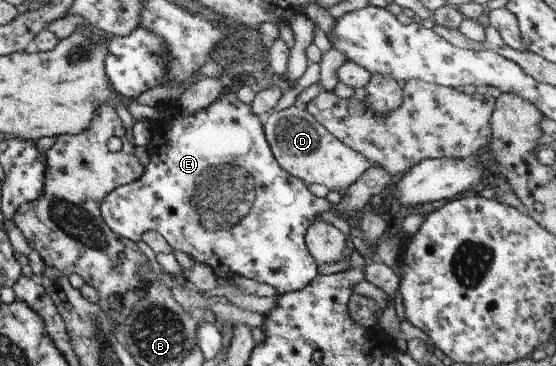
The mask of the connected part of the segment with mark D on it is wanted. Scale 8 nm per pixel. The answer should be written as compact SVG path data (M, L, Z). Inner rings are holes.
M294 104L280 111L269 111L262 125L272 158L289 176L308 184L323 184L329 191L341 191L353 184L370 164L347 145L339 142L307 110Z

